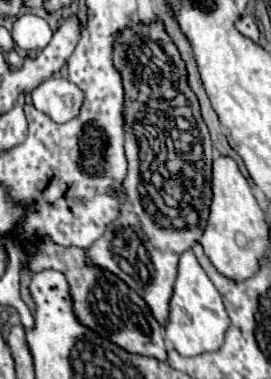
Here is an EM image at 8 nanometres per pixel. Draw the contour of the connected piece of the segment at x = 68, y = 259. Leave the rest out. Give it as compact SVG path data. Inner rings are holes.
M44 236L36 242L34 252L28 256L28 264L30 264L32 272L40 272L40 270L50 268L50 270L60 270L66 276L70 290L72 290L76 316L88 328L96 330L100 336L110 338L120 348L124 348L132 354L152 356L152 358L158 358L162 362L166 360L162 326L152 316L148 304L132 288L128 288L126 282L122 282L116 274L102 270L94 264L88 264L84 248L58 246L48 236Z

